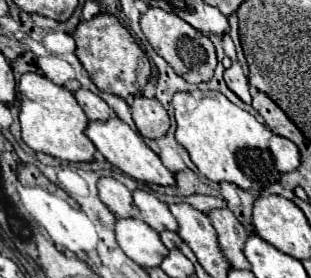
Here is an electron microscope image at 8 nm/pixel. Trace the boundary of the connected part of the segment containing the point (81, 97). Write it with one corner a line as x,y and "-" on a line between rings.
78,88
72,94
74,94
76,102
80,104
80,108
84,110
84,114
88,116
88,120
108,120
110,116
114,116
112,110
108,110
108,104
100,96
92,94
90,90

